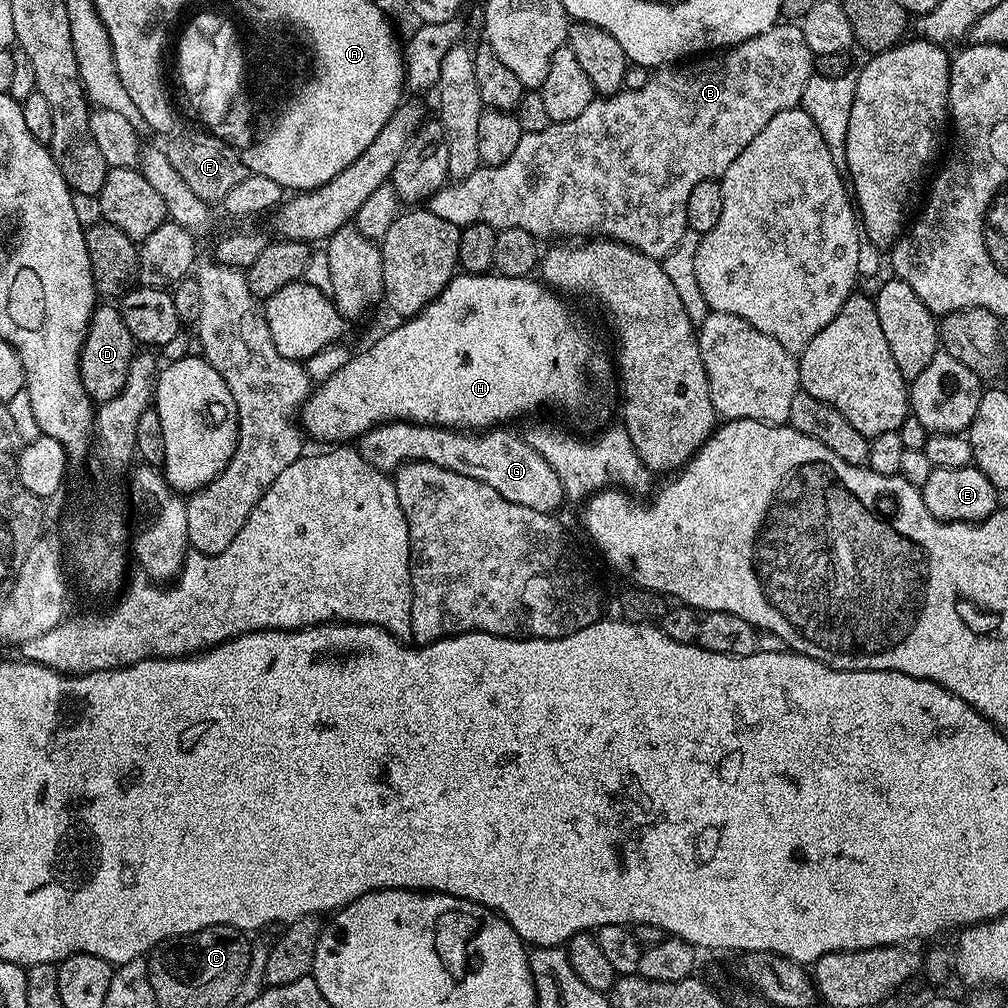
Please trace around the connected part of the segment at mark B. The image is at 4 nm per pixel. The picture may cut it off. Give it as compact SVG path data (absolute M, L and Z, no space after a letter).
M796 22L777 23L776 27L771 28L769 32L758 34L746 42L742 42L741 44L721 51L719 54L713 56L716 57L714 57L713 60L706 61L705 64L692 64L696 62L688 62L683 66L665 66L659 70L653 71L651 75L649 75L652 77L650 77L649 80L641 86L641 88L630 89L631 87L629 87L627 90L618 91L612 96L593 98L590 102L590 106L586 106L586 110L582 110L582 114L578 114L578 118L574 118L570 122L562 122L561 124L552 123L550 127L546 130L542 130L541 132L525 132L524 136L518 142L518 150L514 150L514 154L510 154L508 161L504 164L499 164L498 166L481 166L474 170L474 172L468 177L445 184L443 188L439 188L439 190L426 201L427 211L438 214L438 218L446 218L446 222L456 225L459 229L465 228L468 224L488 224L490 227L497 230L501 228L521 228L537 238L543 238L543 236L556 236L552 238L572 238L568 236L580 236L576 238L603 238L606 240L617 240L620 244L626 244L629 248L638 250L647 256L655 256L657 258L669 256L674 250L674 246L678 246L678 242L682 240L684 233L688 231L688 223L686 222L686 201L690 198L690 190L694 190L694 186L698 186L698 182L720 180L724 175L724 171L726 171L730 166L730 162L734 162L732 156L738 158L738 154L742 154L742 150L746 150L746 146L750 146L750 142L754 142L754 138L758 138L758 134L762 130L766 130L766 126L770 122L770 118L774 118L774 114L778 114L782 110L790 110L791 108L799 105L800 99L802 98L802 90L806 90L806 82L810 77L812 77L812 75L814 75L814 57L812 51L810 50L810 46L806 46L806 38L802 38L802 30L800 29L799 23Z

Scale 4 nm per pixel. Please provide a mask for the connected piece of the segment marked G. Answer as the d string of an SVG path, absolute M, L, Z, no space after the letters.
M389 420L386 424L377 424L365 432L358 444L358 451L379 472L395 473L402 464L411 460L434 462L446 470L478 478L486 486L494 486L506 502L518 502L518 506L530 506L530 510L555 513L560 503L565 503L566 493L558 474L550 467L550 462L531 448L523 435L515 436L496 426L481 434L476 430L457 430L438 428L435 424L414 424L410 420Z

